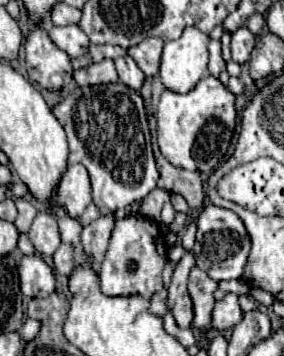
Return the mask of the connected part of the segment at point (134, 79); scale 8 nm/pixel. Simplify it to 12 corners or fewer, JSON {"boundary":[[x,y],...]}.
{"boundary":[[129,55],[117,57],[119,81],[135,91],[145,75]]}

